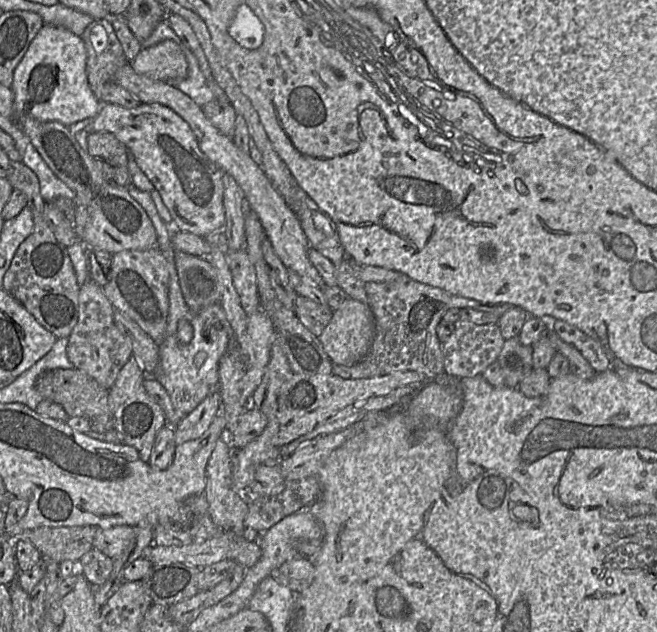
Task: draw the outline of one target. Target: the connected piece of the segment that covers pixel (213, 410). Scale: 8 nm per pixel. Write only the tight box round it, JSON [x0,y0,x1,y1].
[172,392,220,445]

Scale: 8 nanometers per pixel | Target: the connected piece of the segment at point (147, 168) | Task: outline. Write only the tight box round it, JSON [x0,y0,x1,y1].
[84,104,224,238]

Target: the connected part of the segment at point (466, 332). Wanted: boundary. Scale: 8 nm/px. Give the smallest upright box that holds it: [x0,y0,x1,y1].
[442,322,505,378]

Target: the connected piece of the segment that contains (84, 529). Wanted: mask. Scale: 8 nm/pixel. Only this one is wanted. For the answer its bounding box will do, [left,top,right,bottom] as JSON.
[13,526,95,562]

